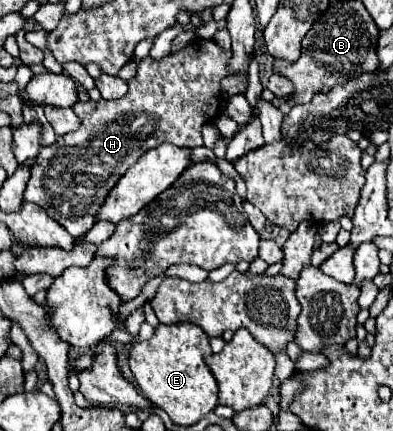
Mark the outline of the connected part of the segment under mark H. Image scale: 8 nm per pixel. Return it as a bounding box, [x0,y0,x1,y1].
[25,40,229,238]

